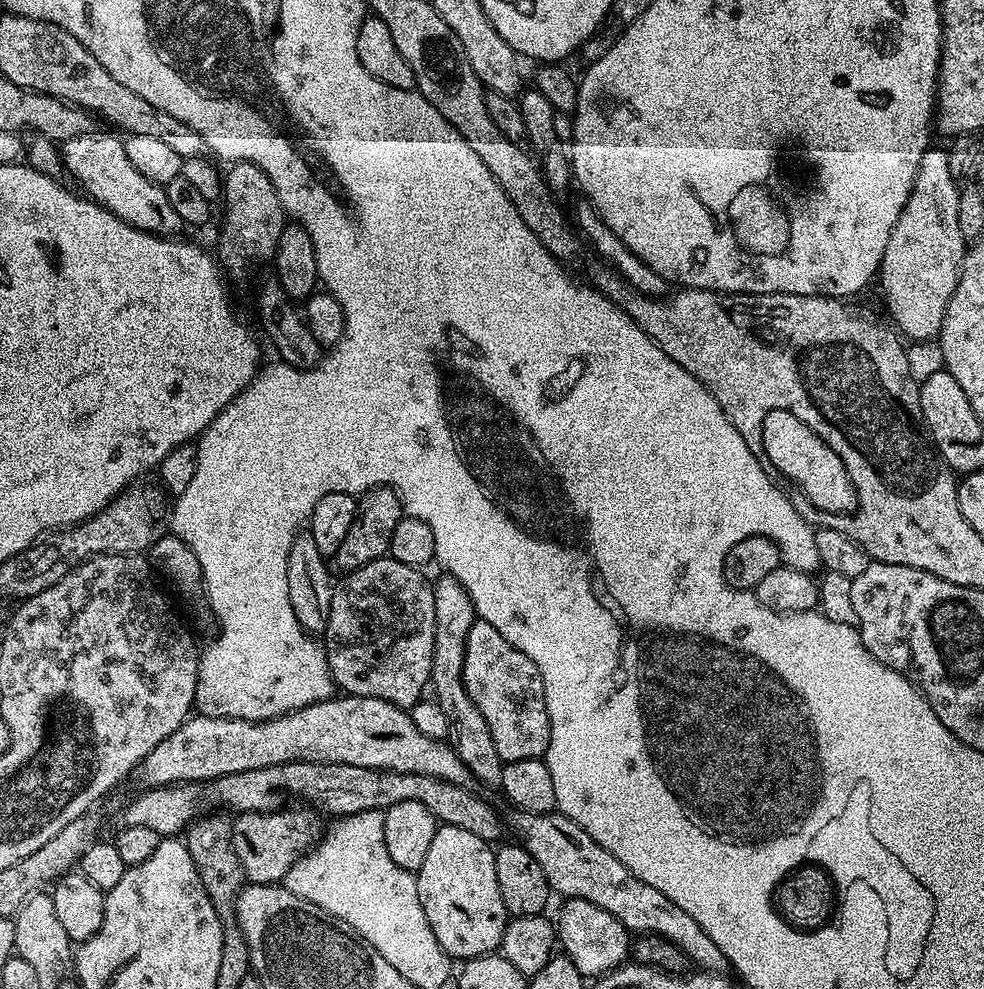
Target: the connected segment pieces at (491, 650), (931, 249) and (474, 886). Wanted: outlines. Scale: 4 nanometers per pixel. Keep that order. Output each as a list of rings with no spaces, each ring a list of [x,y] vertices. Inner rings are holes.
[[[479,618],[474,626],[470,626],[470,634],[466,638],[464,685],[478,710],[482,710],[486,726],[490,726],[490,738],[494,738],[494,746],[504,764],[543,757],[550,742],[550,718],[546,710],[546,690],[542,674],[538,674],[538,666],[534,666],[534,662],[530,662],[530,658],[522,654],[522,650],[506,642],[506,638],[502,638],[502,634],[498,634],[498,630],[490,626],[490,622]]]
[[[929,147],[928,153],[918,166],[912,193],[890,234],[890,242],[886,246],[884,257],[880,263],[878,284],[880,280],[880,288],[884,291],[884,300],[888,303],[888,312],[892,315],[891,323],[912,342],[939,337],[944,315],[958,286],[960,268],[964,264],[966,251],[966,243],[958,226],[960,191],[957,180],[950,174],[947,151],[943,147]]]
[[[440,824],[434,842],[430,842],[426,862],[415,873],[426,922],[430,922],[434,938],[438,938],[438,946],[453,961],[467,962],[475,956],[495,953],[500,947],[510,917],[498,891],[495,857],[493,845],[478,838],[478,834],[462,830],[462,826]]]

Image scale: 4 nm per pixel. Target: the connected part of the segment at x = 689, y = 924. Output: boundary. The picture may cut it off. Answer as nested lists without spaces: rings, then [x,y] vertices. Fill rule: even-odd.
[[[513,811],[510,828],[517,832],[519,843],[532,855],[534,862],[542,866],[542,874],[546,874],[549,889],[553,893],[561,892],[561,897],[570,900],[594,902],[602,910],[614,914],[618,922],[622,922],[629,933],[651,934],[661,936],[679,948],[697,969],[706,972],[723,973],[729,967],[728,959],[714,946],[710,934],[682,910],[682,906],[674,906],[662,890],[654,890],[654,886],[646,886],[642,878],[630,874],[614,854],[610,854],[582,826],[578,826],[570,818],[561,816],[559,811],[523,812]]]

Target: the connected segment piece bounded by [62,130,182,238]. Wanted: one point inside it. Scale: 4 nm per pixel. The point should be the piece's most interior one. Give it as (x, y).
(97, 160)

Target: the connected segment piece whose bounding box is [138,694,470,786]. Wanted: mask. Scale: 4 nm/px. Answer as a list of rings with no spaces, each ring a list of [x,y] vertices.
[[[337,695],[331,700],[311,704],[297,712],[287,712],[273,720],[231,720],[225,716],[193,715],[174,730],[138,767],[138,775],[144,786],[171,786],[217,780],[226,774],[238,774],[242,770],[258,770],[271,764],[289,764],[292,760],[305,760],[315,764],[349,764],[363,768],[377,768],[383,772],[426,774],[430,778],[445,780],[451,784],[467,785],[470,773],[452,745],[434,738],[426,738],[412,721],[411,711],[394,706],[382,698]]]

